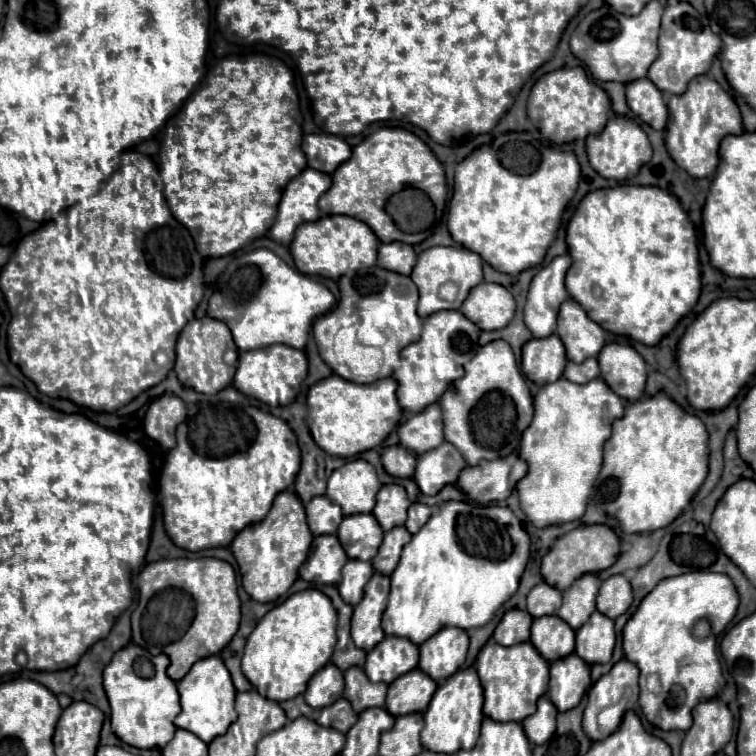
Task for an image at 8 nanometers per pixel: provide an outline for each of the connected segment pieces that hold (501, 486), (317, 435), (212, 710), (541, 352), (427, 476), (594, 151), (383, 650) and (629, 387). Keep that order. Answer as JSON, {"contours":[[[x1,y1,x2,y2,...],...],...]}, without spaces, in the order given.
{"contours":[[[517,453,505,455,505,459,481,461,477,467,465,467,459,475,459,489,477,503,503,501,511,495,515,481,527,473,527,465]],[[329,375,317,381,307,393,306,425,315,443,329,455,353,457,383,443,383,439,397,427,401,407,395,397,397,381,393,377,379,379,369,385,347,381,339,375]],[[219,655,199,659,189,669,185,679,177,681,177,689,181,695,181,713,175,717,175,725,195,733,201,741,211,743,211,739,215,739,217,735,223,735,227,731,227,727,237,719,237,713,233,707,237,691,233,687,231,675,229,675,225,663,221,663]],[[549,335,545,339,529,339,523,345,521,369,529,381,545,385,557,381,563,375,565,359,565,347,557,335]],[[441,443,433,451,417,457,417,469,413,479,425,495,435,495,447,483,455,483,459,471,465,467,465,459,451,443]],[[615,115,607,121,605,129,597,135,587,137,587,155,591,167,605,179,623,181,639,171,641,165,645,165,651,159,651,143,645,135,645,131,629,117]],[[387,635,377,647,373,647,373,651,367,653,367,663,363,669,373,683,391,683,415,667,417,645,409,643,405,637]],[[607,343,599,353,601,379,623,399,637,401,643,397,647,363,631,347,623,343]]]}

